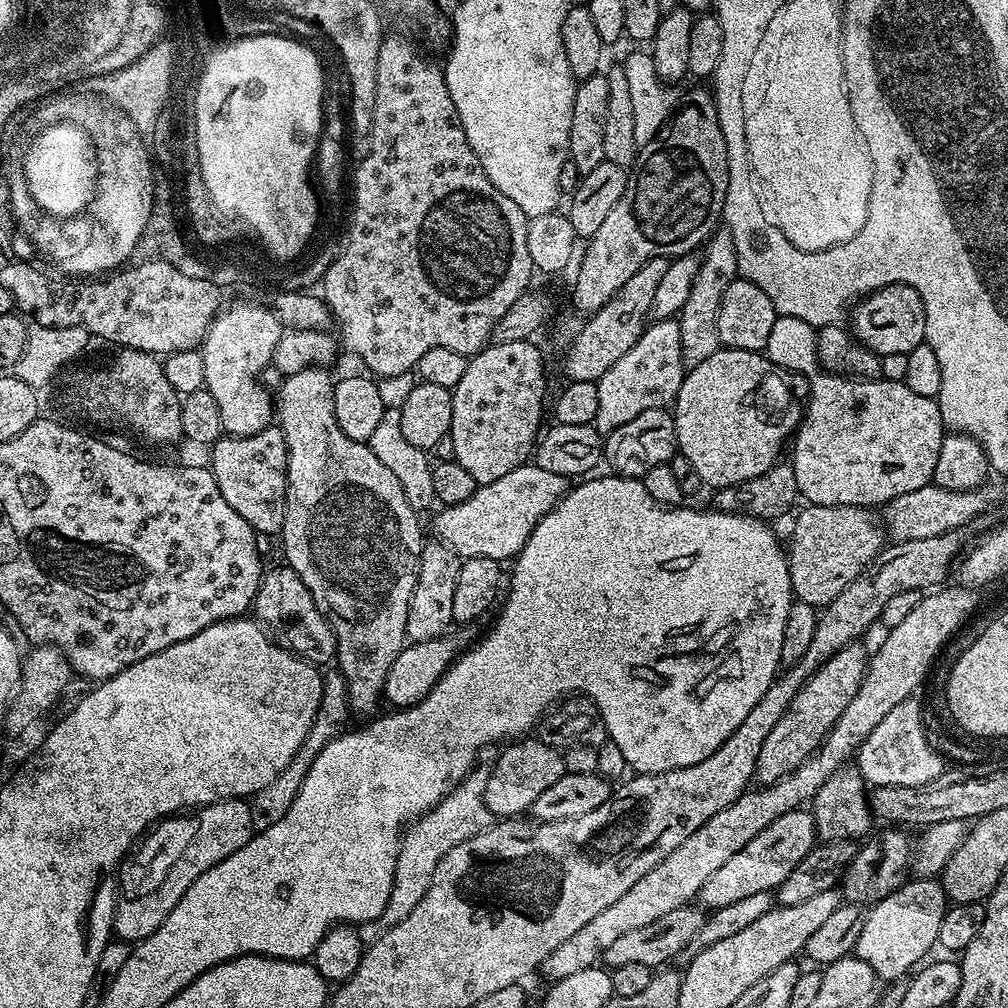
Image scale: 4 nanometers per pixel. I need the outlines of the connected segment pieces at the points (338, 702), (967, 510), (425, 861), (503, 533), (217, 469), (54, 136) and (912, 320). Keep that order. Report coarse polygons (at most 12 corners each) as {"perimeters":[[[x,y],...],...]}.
{"perimeters":[[[322,674],[306,741],[270,786],[251,797],[253,831],[278,822],[314,759],[347,727],[348,687]],[[931,483],[883,505],[896,542],[964,530],[999,490]],[[477,763],[400,838],[386,910],[359,925],[365,946],[426,894],[438,862],[492,827]],[[534,462],[436,516],[461,558],[511,561],[569,491]],[[284,431],[211,445],[222,498],[257,534],[283,533]],[[62,130],[36,135],[24,156],[29,191],[55,217],[83,212],[97,162]],[[887,285],[855,308],[851,331],[879,356],[925,343],[918,290]]]}

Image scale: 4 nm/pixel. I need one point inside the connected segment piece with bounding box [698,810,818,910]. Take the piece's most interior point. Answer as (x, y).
(765, 862)

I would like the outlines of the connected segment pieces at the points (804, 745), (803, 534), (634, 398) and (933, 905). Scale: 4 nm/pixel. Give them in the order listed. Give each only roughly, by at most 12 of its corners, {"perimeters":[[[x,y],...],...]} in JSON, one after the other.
{"perimeters":[[[859,643],[838,650],[794,694],[762,742],[772,784],[820,747],[868,671]],[[808,504],[786,552],[820,610],[885,547],[866,508]],[[679,319],[652,320],[596,381],[597,432],[668,408]],[[935,879],[867,909],[855,955],[881,982],[905,979],[938,944]]]}

